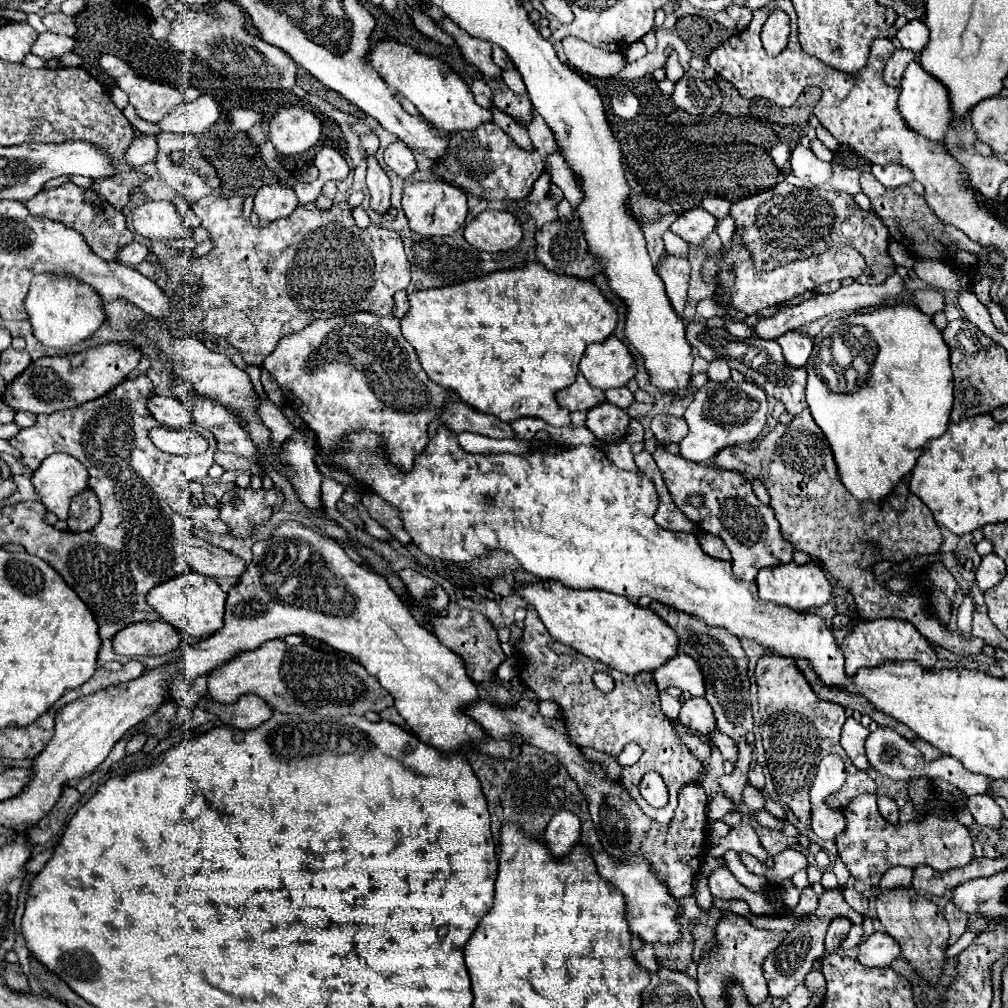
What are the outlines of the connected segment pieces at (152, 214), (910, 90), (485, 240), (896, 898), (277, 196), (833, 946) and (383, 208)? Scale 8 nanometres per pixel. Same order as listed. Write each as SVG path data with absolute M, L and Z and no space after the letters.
M150 200L132 208L132 228L144 238L156 238L158 242L190 236L190 228L182 222L176 206L166 200Z
M914 60L914 64L910 64L904 72L902 84L900 84L900 98L898 98L898 112L902 114L902 120L908 124L908 128L912 128L916 134L928 138L928 140L936 140L940 142L950 126L950 100L948 100L948 90L936 82L936 78L932 78L928 72L924 72L918 64L918 60Z
M484 210L466 224L464 240L484 252L506 252L522 240L522 226L506 210Z
M912 886L886 888L876 896L876 916L884 930L894 936L902 946L902 956L916 968L928 982L936 982L944 966L944 950L948 940L948 922L934 902L918 894Z
M282 184L262 186L254 198L254 212L262 222L272 222L278 218L286 218L298 208L298 198L292 188Z
M844 918L832 920L832 924L830 924L828 932L826 932L826 944L824 944L826 950L824 950L824 956L832 954L832 952L836 952L836 950L840 948L840 944L842 944L842 940L846 938L850 926L852 926L850 920L844 920Z
M374 156L368 158L366 180L368 180L368 190L370 190L370 208L380 216L388 214L388 210L392 208L392 204L390 204L390 180L388 180L386 172L378 166Z

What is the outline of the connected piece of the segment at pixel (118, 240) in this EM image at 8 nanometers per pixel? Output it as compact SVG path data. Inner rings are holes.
M72 182L62 184L58 188L50 188L50 190L42 190L38 192L34 198L30 198L26 202L26 208L32 216L44 216L56 222L62 222L74 230L78 230L88 246L92 248L92 252L104 260L114 260L114 254L124 246L130 244L134 240L134 234L128 230L126 226L126 216L112 208L104 198L100 198L94 190L84 190Z

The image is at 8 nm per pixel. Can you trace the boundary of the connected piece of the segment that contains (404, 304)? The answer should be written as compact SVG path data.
M406 290L398 291L395 296L395 307L393 310L394 316L397 318L402 318L408 311L408 294Z

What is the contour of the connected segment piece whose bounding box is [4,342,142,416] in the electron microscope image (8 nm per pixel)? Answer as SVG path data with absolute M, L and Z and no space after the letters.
M100 344L78 354L50 356L34 360L20 378L16 378L4 396L4 402L14 410L28 410L32 414L52 414L66 408L82 406L84 402L104 396L108 390L118 386L138 366L142 352L132 344Z

